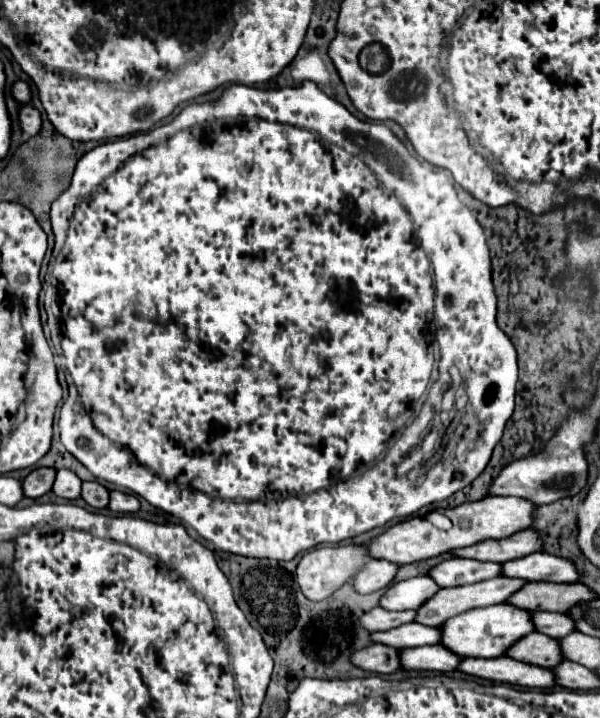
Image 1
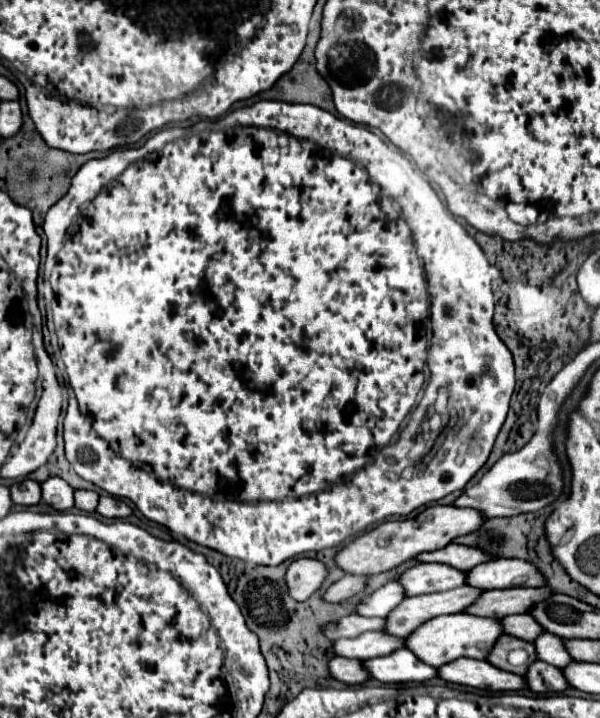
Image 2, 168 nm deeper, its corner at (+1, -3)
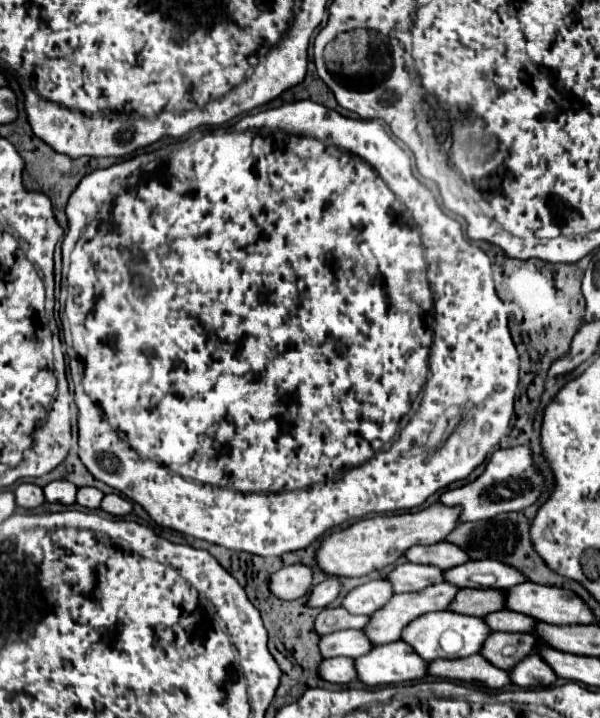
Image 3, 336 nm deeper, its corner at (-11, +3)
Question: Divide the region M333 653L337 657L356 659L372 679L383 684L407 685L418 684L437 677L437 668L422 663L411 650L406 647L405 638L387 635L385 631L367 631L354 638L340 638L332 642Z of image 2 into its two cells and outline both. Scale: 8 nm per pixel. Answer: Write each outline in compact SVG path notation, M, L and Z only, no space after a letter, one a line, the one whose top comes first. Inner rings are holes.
M367 631L354 638L340 638L332 642L337 657L367 661L374 657L388 655L406 646L405 638L387 635L385 631Z
M406 646L388 655L362 661L362 667L372 679L383 684L418 684L437 677L437 668L422 663Z

